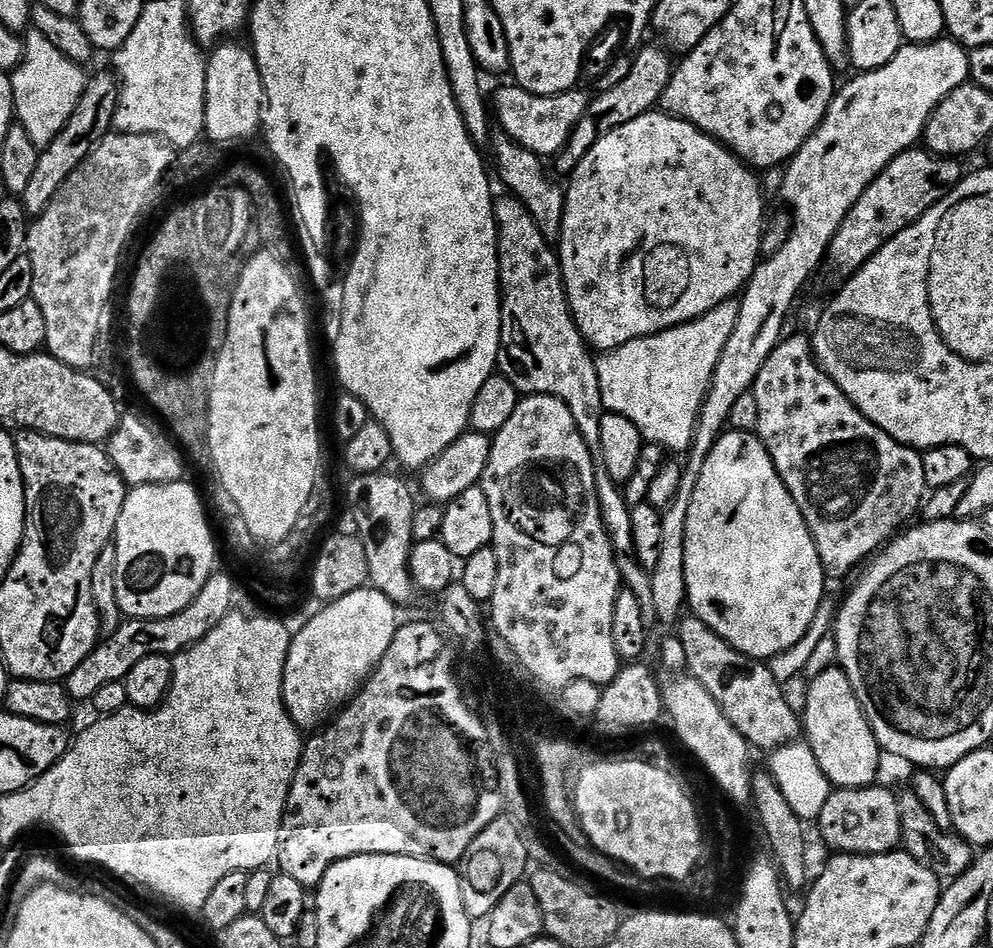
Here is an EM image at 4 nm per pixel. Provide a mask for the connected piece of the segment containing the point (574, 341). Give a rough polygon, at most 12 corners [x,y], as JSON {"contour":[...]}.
{"contour":[[495,201],[499,375],[566,402],[603,461],[596,360],[557,249]]}

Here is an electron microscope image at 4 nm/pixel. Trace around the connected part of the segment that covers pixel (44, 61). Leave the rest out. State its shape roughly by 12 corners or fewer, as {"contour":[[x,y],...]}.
{"contour":[[46,34],[23,37],[10,73],[14,120],[43,150],[62,132],[86,73]]}

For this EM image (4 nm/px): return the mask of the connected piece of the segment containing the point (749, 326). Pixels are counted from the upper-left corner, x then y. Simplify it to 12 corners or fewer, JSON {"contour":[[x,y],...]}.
{"contour":[[905,43],[839,85],[784,168],[757,264],[663,513],[650,606],[686,612],[686,514],[738,398],[890,161],[969,83],[965,45]]}

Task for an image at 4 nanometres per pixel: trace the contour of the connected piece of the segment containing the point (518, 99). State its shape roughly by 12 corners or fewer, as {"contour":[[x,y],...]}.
{"contour":[[500,88],[499,127],[541,158],[555,157],[588,113],[581,90],[557,96]]}

